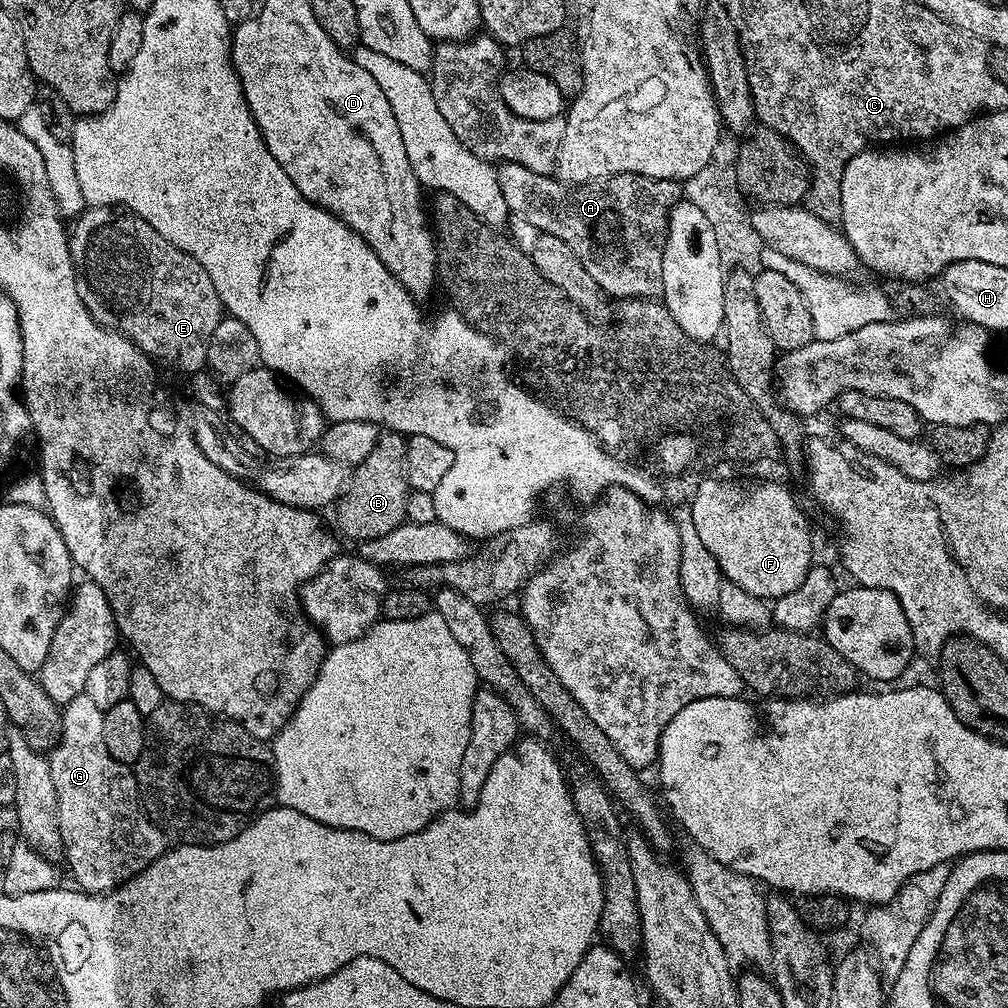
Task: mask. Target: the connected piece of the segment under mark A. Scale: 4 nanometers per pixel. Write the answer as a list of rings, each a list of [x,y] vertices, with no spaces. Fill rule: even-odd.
[[[501,163],[496,168],[496,177],[498,178],[498,186],[502,190],[502,198],[506,198],[506,206],[509,213],[513,216],[521,216],[537,228],[539,233],[549,232],[554,234],[554,238],[562,238],[562,242],[566,242],[566,246],[570,246],[570,250],[574,250],[574,254],[578,254],[578,258],[582,262],[582,266],[586,266],[586,274],[590,274],[590,278],[594,278],[594,282],[598,282],[598,286],[609,297],[620,296],[621,301],[626,300],[651,300],[659,297],[663,293],[662,286],[662,254],[666,246],[666,238],[668,237],[668,216],[672,213],[672,208],[681,199],[681,185],[674,180],[659,180],[658,178],[650,178],[642,174],[618,174],[610,176],[607,180],[597,180],[591,184],[566,184],[561,182],[555,175],[549,174],[543,176],[534,170],[526,170],[526,166],[518,166],[517,164]]]

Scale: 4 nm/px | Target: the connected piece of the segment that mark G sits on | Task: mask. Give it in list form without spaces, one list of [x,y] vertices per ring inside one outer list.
[[[83,695],[63,705],[61,711],[60,740],[47,753],[50,774],[54,778],[54,791],[58,793],[58,826],[64,847],[62,858],[72,867],[75,887],[89,894],[113,891],[142,870],[149,868],[166,851],[166,837],[149,820],[136,789],[136,773],[129,765],[118,762],[106,750],[102,738],[104,709]]]

